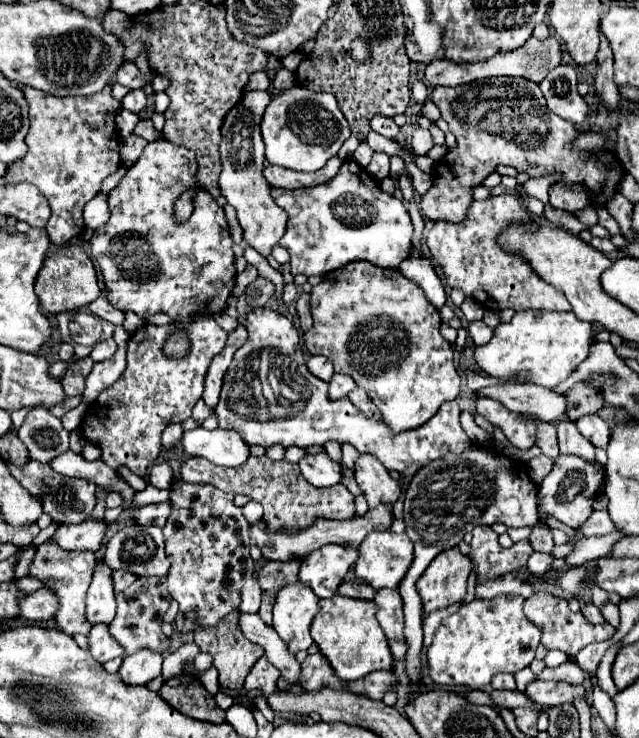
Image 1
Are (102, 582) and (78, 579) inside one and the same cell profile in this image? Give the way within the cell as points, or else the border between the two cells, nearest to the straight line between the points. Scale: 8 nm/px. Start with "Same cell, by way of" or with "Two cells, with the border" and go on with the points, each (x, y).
Two cells, with the border (93, 626), (93, 624), (91, 622), (88, 622), (88, 619), (86, 618), (85, 603), (88, 588), (92, 583), (92, 578), (95, 572), (97, 562)

